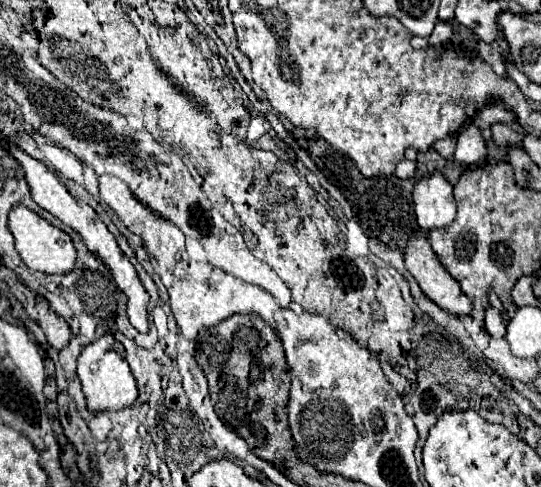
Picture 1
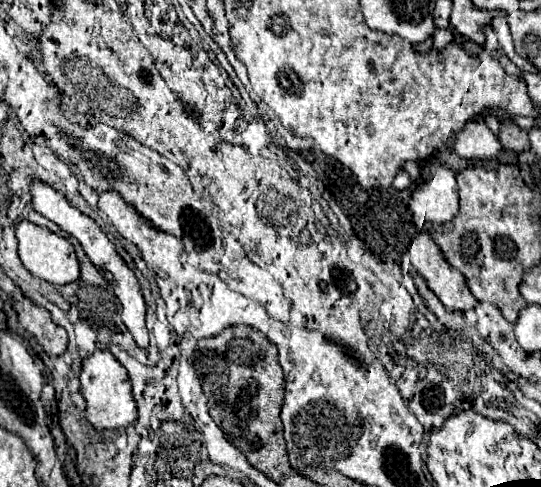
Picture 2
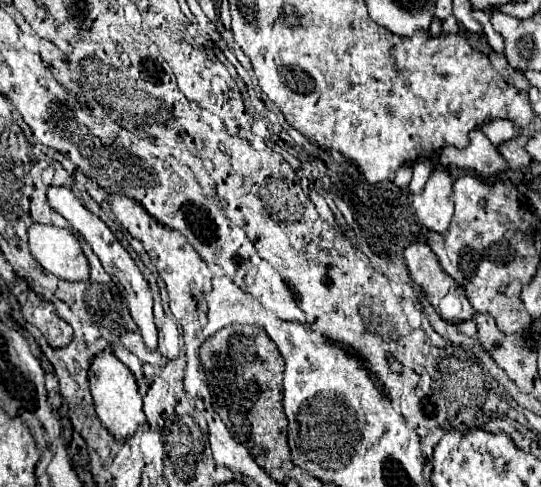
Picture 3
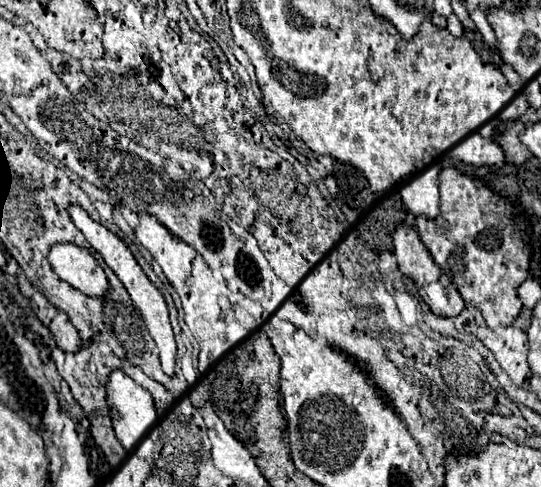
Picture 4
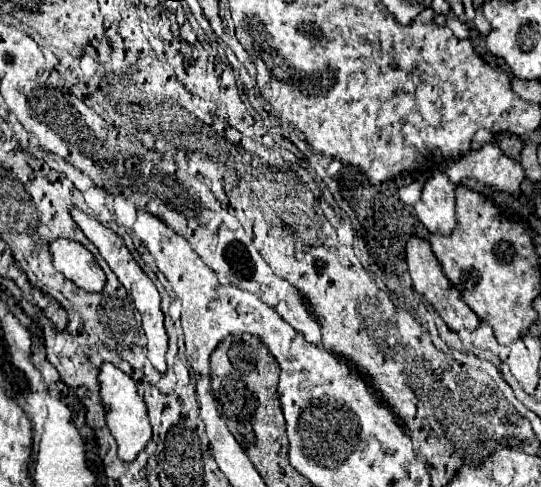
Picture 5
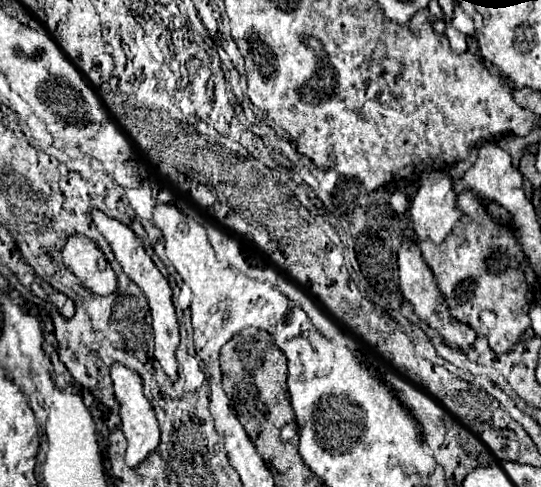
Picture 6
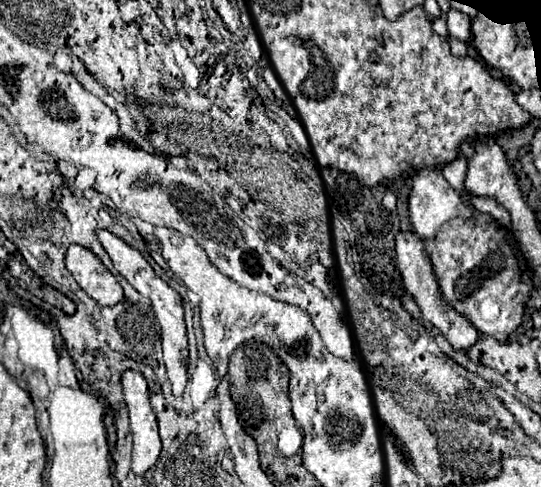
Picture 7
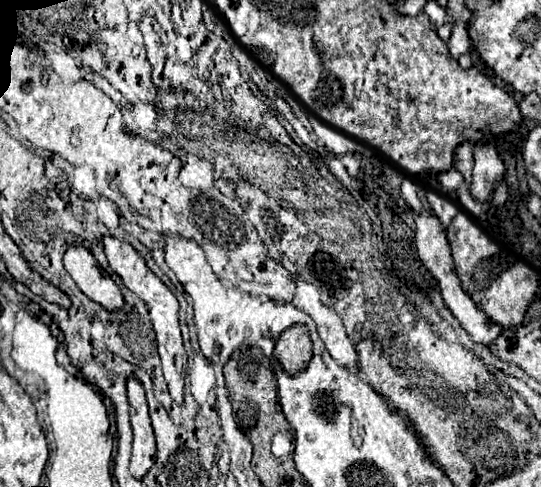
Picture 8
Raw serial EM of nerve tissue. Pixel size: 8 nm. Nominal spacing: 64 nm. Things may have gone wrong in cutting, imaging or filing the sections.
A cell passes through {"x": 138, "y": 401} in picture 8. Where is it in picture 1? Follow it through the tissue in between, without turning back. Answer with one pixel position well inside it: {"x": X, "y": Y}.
{"x": 110, "y": 386}

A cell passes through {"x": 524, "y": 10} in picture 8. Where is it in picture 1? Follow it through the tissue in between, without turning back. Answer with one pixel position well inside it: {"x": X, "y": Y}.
{"x": 536, "y": 49}

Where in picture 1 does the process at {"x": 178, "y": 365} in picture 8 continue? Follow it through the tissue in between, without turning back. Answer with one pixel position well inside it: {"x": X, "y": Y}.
{"x": 51, "y": 194}

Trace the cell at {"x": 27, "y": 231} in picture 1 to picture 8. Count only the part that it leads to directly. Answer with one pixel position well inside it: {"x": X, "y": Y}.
{"x": 91, "y": 281}

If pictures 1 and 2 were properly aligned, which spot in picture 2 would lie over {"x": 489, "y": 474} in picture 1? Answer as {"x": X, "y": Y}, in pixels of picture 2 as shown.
{"x": 492, "y": 467}

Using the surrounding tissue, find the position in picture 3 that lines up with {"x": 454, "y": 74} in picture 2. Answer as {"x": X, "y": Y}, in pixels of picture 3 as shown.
{"x": 457, "y": 67}

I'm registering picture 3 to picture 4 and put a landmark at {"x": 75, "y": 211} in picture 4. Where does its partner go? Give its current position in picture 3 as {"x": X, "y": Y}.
{"x": 65, "y": 201}

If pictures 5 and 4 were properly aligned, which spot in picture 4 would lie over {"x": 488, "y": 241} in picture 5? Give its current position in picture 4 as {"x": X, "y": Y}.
{"x": 476, "y": 228}

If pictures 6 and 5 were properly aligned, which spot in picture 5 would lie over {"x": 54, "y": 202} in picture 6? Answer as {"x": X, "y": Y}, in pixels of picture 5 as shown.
{"x": 46, "y": 210}

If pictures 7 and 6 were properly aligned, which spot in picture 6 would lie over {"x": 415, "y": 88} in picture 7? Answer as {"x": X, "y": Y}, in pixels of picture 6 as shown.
{"x": 418, "y": 91}

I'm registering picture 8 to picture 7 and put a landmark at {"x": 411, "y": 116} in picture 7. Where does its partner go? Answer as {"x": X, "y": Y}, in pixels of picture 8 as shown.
{"x": 412, "y": 123}

